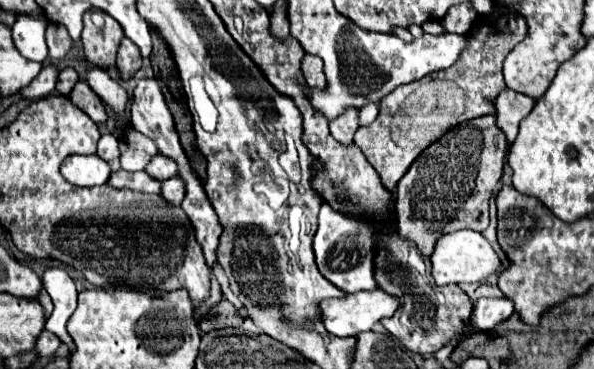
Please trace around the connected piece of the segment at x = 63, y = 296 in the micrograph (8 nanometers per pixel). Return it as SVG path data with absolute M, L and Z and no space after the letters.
M53 267L47 269L43 275L43 287L45 291L51 295L53 299L53 313L45 323L45 329L56 334L62 343L69 347L71 353L75 353L75 344L66 330L67 319L71 317L71 313L77 307L77 289L75 283L65 269Z

